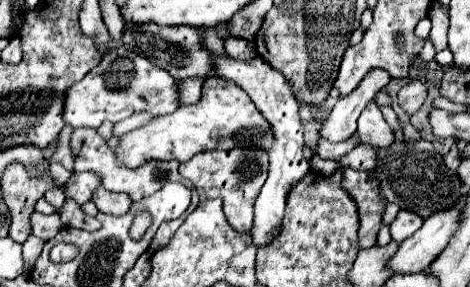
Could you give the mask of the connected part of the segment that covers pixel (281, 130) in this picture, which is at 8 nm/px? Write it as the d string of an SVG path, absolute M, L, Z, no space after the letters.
M210 52L210 60L212 60L212 68L216 70L216 74L234 80L240 88L246 90L246 94L252 98L252 102L256 104L256 108L264 114L264 118L272 124L276 142L272 144L272 148L268 150L270 156L270 168L268 168L268 180L264 182L256 204L254 204L254 224L250 230L252 242L256 244L256 248L262 248L264 244L270 244L276 234L280 232L282 226L282 216L284 216L284 206L286 206L286 196L292 188L292 180L296 178L300 180L300 176L304 176L304 172L310 170L310 162L300 162L300 158L304 156L304 138L302 138L302 120L298 116L298 102L292 96L290 84L284 80L284 76L280 76L280 72L276 72L270 64L264 64L264 60L254 58L254 60L236 60L224 54L214 54Z

